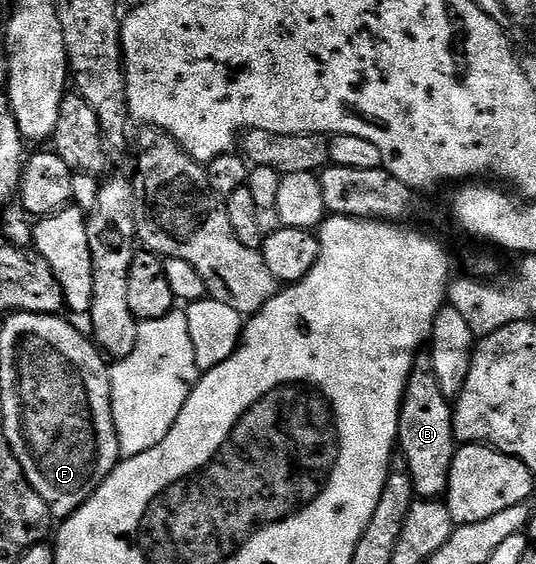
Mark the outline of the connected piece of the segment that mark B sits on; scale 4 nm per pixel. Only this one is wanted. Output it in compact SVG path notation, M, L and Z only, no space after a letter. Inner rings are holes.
M429 354L415 358L414 368L406 383L402 408L398 418L397 450L408 461L408 471L414 482L414 494L419 499L436 499L445 496L450 466L454 460L454 413L452 403L440 391Z

